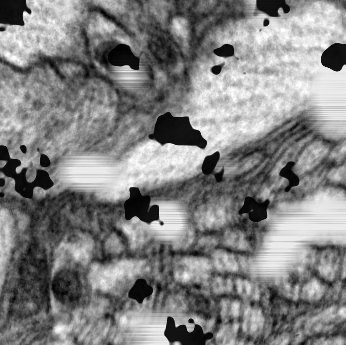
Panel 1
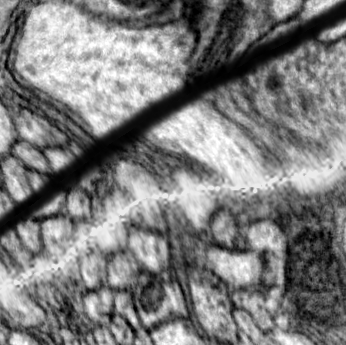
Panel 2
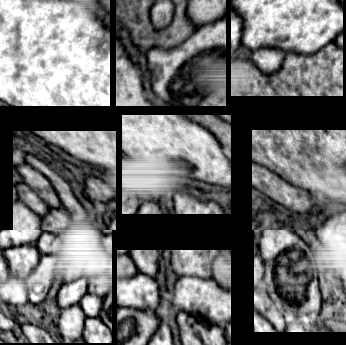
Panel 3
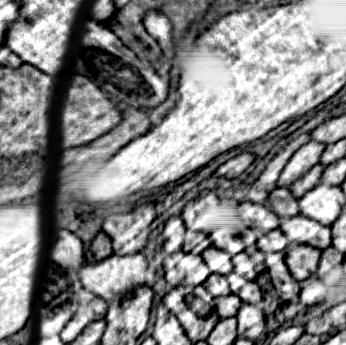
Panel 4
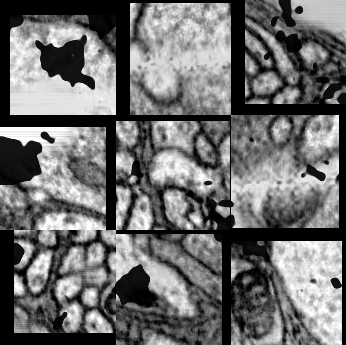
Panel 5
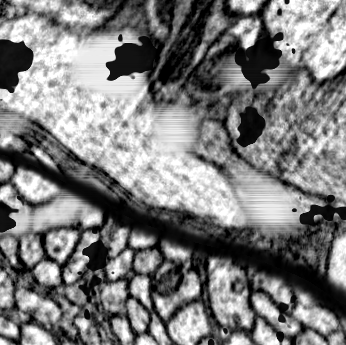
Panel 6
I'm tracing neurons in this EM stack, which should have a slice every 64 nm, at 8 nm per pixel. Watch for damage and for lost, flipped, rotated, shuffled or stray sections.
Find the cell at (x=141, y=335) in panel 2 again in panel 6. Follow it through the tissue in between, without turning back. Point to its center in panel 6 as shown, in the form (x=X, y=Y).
(x=157, y=327)

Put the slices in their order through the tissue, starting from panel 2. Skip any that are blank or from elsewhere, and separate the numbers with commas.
2, 6, 1, 4, 3, 5

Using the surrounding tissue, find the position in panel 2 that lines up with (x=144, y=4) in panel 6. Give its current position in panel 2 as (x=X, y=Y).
(x=170, y=5)

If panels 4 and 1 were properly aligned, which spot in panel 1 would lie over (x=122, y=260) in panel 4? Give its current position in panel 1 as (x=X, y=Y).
(x=137, y=262)

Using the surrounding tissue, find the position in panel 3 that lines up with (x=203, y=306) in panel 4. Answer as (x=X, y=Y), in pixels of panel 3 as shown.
(x=129, y=327)

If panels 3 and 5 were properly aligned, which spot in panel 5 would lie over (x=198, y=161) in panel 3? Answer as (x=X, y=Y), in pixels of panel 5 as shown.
(x=172, y=296)

